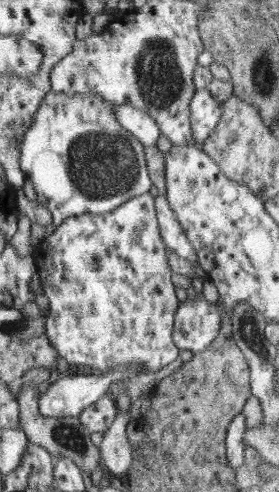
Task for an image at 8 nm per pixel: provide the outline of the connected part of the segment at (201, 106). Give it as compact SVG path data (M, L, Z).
M209 87L197 88L192 99L191 110L195 141L203 145L225 116L224 102L216 100Z

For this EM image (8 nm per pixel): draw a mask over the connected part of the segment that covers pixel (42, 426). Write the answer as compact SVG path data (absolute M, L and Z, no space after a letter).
M25 386L23 392L17 395L17 400L21 400L21 426L26 432L28 440L47 449L54 458L65 455L79 465L81 470L93 472L99 466L102 452L100 447L94 446L91 442L91 430L81 422L79 417L47 418L41 415L37 386Z

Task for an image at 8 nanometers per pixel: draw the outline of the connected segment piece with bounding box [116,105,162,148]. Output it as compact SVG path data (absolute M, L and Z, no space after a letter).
M132 105L116 107L119 123L127 128L145 148L157 147L161 138L161 128L151 114Z

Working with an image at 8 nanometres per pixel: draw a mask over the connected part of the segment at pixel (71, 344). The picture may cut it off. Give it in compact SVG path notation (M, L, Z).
M145 193L107 215L79 215L52 228L35 248L43 290L51 302L46 334L61 357L75 368L91 366L102 373L117 365L137 365L141 374L157 371L180 356L173 339L180 302L171 280L168 248L160 234L157 197Z

